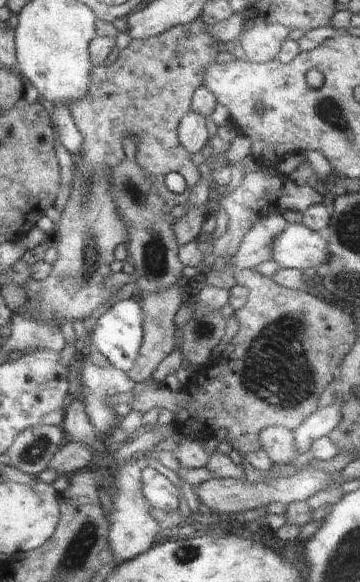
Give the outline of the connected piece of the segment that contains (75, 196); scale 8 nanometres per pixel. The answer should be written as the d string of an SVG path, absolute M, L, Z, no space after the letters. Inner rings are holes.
M197 23L181 25L169 29L167 32L149 37L145 40L134 40L128 47L121 49L117 60L113 65L94 66L92 68L91 84L85 97L73 101L69 105L71 116L75 126L83 137L83 154L76 165L76 174L71 184L71 194L61 219L56 224L52 238L55 241L57 259L51 264L51 273L41 280L41 290L30 293L28 301L39 303L33 309L27 309L27 316L35 321L45 321L59 328L59 317L65 317L67 321L74 322L89 317L93 311L97 311L109 299L114 300L115 289L107 289L107 278L113 274L110 269L114 261L115 248L118 244L129 242L129 233L124 227L114 196L110 191L109 180L112 170L121 164L126 155L123 150L123 139L133 135L139 140L137 145L136 161L154 181L158 193L166 202L166 212L171 211L176 205L187 206L194 186L200 179L199 167L191 159L192 154L184 148L178 137L178 126L181 119L192 107L192 96L197 87L203 84L205 71L209 65L216 62L214 42L210 35L205 35L205 29L200 29ZM177 172L185 178L187 188L181 195L174 194L163 183L166 175Z

